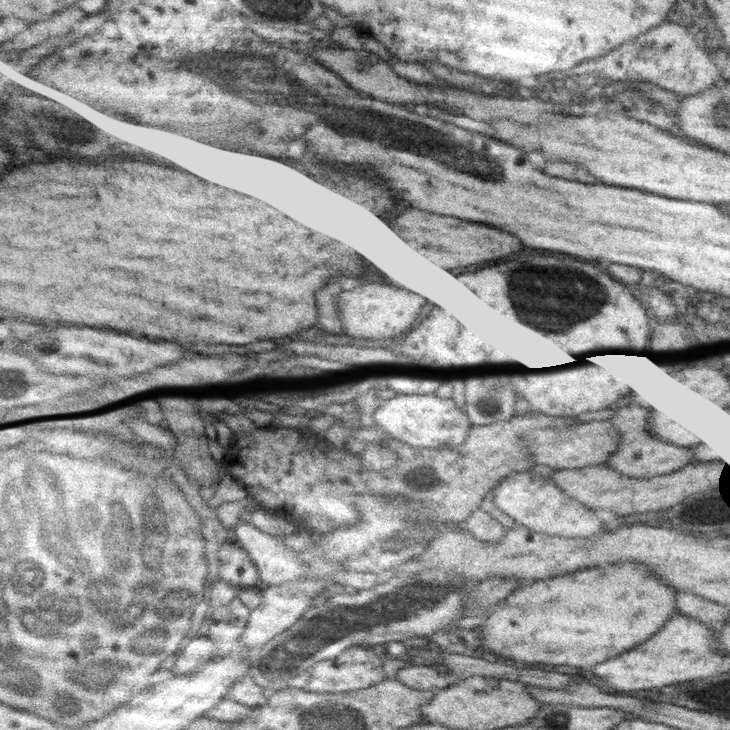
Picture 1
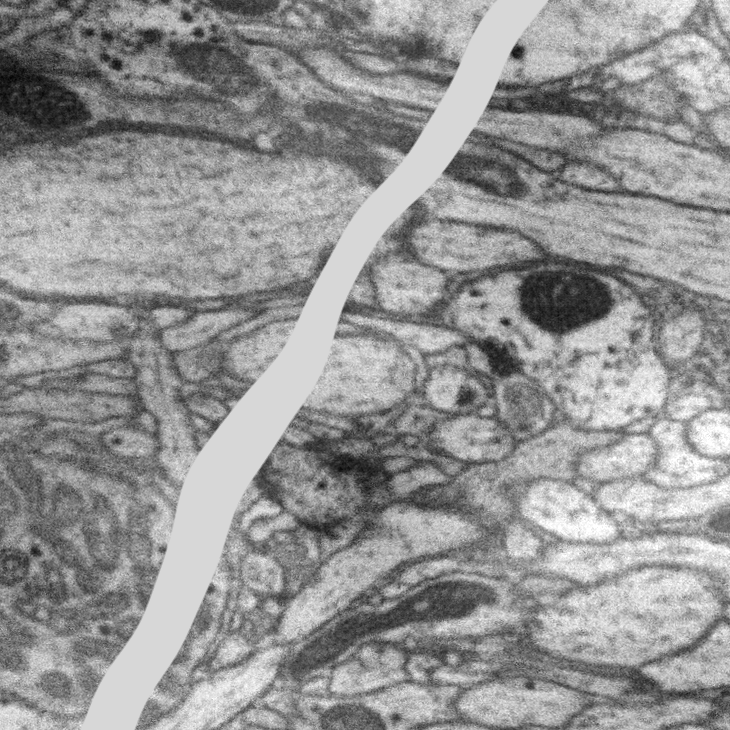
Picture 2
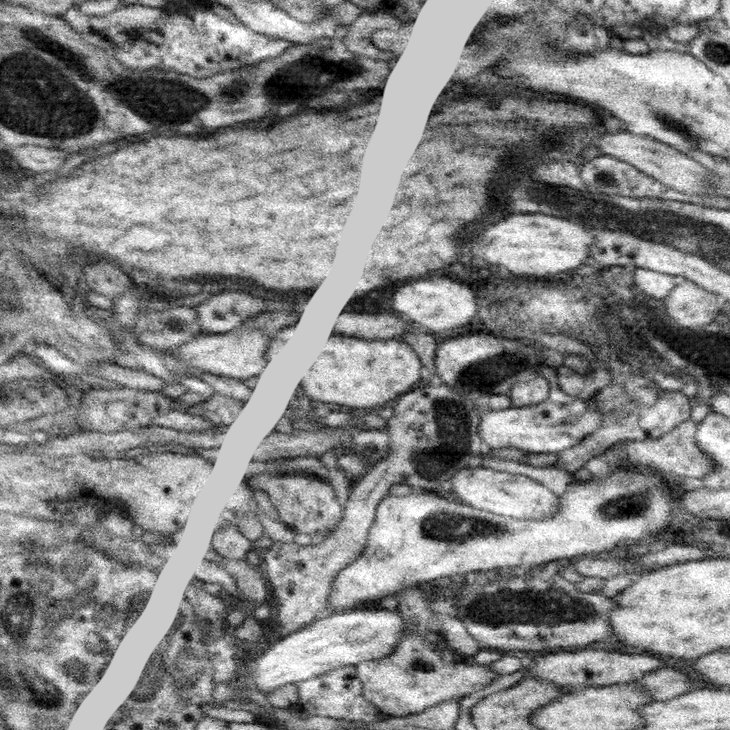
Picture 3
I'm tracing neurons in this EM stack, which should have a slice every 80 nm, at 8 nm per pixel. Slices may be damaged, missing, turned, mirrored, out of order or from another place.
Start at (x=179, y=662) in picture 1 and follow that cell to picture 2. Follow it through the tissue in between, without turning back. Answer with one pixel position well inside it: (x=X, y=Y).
(x=235, y=649)

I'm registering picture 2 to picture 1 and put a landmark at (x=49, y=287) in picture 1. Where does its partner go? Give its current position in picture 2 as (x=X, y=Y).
(x=36, y=263)

